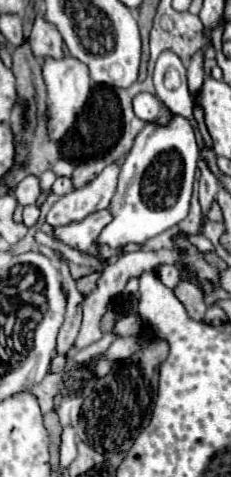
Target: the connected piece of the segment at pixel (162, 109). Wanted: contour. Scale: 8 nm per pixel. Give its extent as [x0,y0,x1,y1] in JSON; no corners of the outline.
[133,92,171,126]

